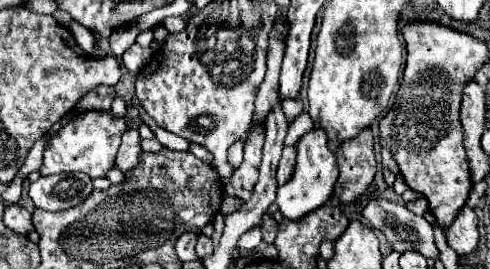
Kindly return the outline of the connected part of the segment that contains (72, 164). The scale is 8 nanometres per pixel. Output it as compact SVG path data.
M88 110L76 116L76 120L70 120L48 140L44 148L44 162L40 174L52 176L62 172L84 172L90 178L104 178L106 172L116 164L120 140L126 130L130 130L130 120L126 116L114 118L110 112L98 112L98 110Z

